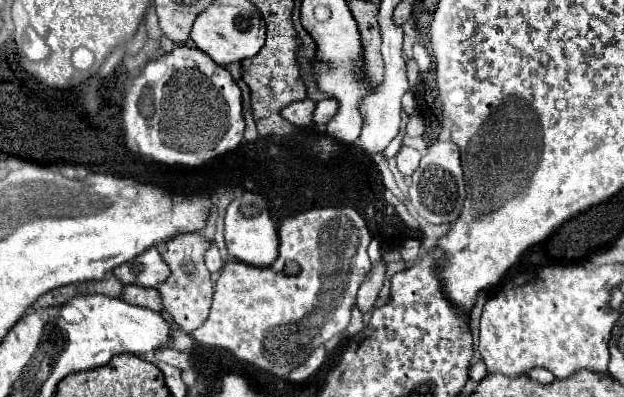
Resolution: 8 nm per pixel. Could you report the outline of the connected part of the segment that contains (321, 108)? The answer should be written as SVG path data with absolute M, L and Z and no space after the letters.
M324 99L324 101L316 103L316 109L314 109L314 113L312 113L312 121L318 123L318 125L326 125L334 111L336 111L336 101Z

